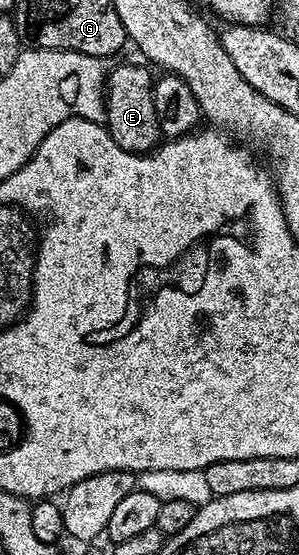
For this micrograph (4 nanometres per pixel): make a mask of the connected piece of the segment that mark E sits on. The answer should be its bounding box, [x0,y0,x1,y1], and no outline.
[104,64,163,155]

